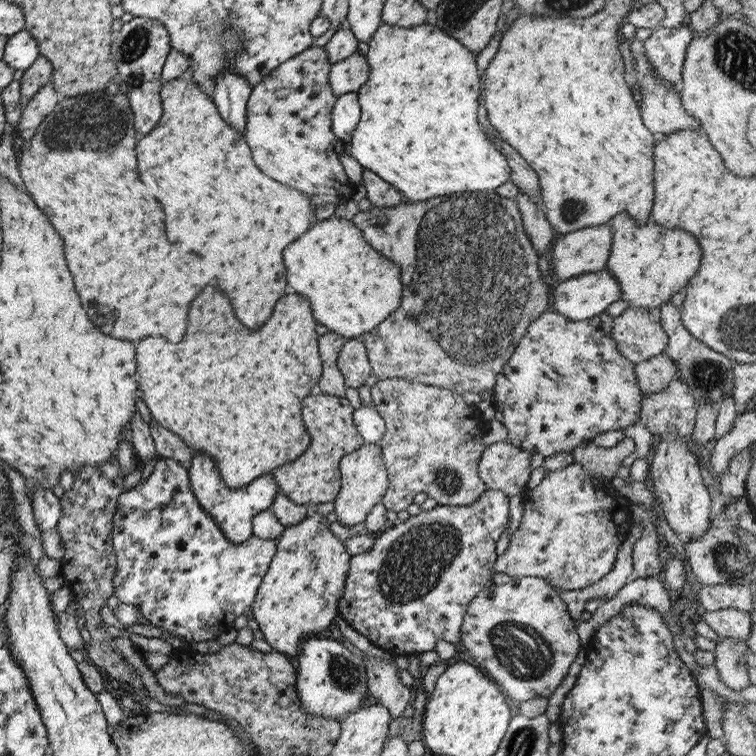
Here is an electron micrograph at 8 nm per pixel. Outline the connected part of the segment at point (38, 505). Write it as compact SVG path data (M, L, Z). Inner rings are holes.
M38 487L30 499L30 506L34 522L41 532L57 528L61 508L51 490Z

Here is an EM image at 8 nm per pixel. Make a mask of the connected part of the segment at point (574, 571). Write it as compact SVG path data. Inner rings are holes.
M577 462L545 472L539 484L525 494L519 526L508 538L507 548L493 561L493 573L542 578L562 591L597 582L611 570L630 524L610 496L593 487Z

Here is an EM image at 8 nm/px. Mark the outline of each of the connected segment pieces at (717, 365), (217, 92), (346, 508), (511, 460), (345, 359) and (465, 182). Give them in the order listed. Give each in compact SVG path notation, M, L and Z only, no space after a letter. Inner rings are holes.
M670 300L661 304L657 318L661 324L661 330L667 336L667 346L663 354L677 370L677 379L686 387L690 398L695 402L697 408L701 403L711 403L719 406L722 399L733 393L733 364L725 356L710 350L701 341L691 336L683 324L681 324L681 309L673 306Z
M227 68L217 74L212 98L219 116L242 136L245 132L245 106L252 86L245 76L233 74Z
M363 443L357 450L342 456L337 466L341 474L340 490L332 500L335 503L333 512L341 525L350 527L363 522L373 505L380 502L388 486L387 472L378 443Z
M494 442L483 449L477 461L479 478L486 490L495 490L505 497L517 495L526 486L531 467L530 454L509 442Z
M359 338L348 339L341 347L336 361L346 388L360 388L370 376L370 367Z
M425 23L413 28L401 28L393 24L379 25L371 38L367 41L368 49L365 53L367 66L369 66L369 75L367 80L357 90L356 96L360 106L360 117L351 133L351 138L347 143L347 151L365 170L373 172L381 180L389 182L391 186L403 197L403 200L409 202L421 202L429 200L433 196L449 196L449 194L459 194L461 192L485 192L493 191L497 186L501 186L506 180L510 180L510 168L507 161L483 136L481 128L477 126L475 120L475 108L477 108L477 94L479 94L479 78L475 74L475 60L473 54L469 54L457 40L449 38L445 32L435 28L433 24Z

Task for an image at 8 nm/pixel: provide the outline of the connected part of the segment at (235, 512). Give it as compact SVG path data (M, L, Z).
M192 454L187 467L189 487L197 504L205 510L205 514L215 522L215 526L223 532L223 536L231 544L245 542L252 534L252 518L259 512L268 509L277 496L272 474L258 476L241 489L227 489L223 485L223 478L219 476L215 468L215 462L209 456Z

